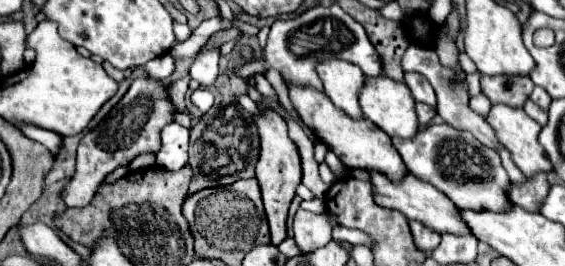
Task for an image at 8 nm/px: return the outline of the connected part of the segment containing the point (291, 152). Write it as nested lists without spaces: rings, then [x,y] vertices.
[[[263,110],[261,116],[255,116],[255,124],[261,136],[261,156],[257,162],[257,180],[261,186],[263,194],[263,204],[265,204],[265,214],[271,230],[271,244],[281,244],[287,238],[287,210],[291,200],[295,198],[295,188],[301,184],[301,160],[297,146],[291,142],[287,134],[287,124],[285,120],[273,112],[273,110]]]

